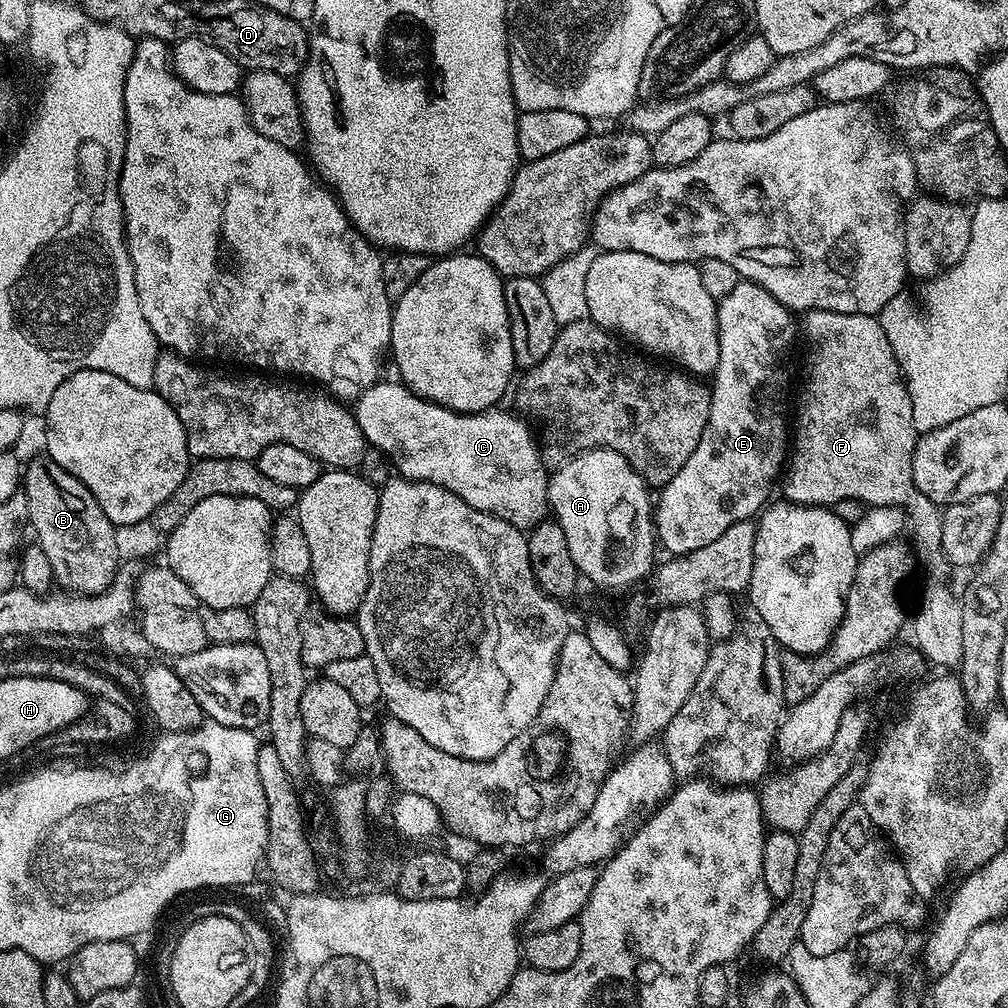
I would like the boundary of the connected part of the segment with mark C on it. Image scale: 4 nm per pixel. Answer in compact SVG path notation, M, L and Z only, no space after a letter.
M377 382L371 384L361 396L356 397L354 401L354 415L358 426L362 430L365 441L381 456L390 461L391 467L396 468L401 477L406 480L421 480L422 482L430 482L431 484L440 484L446 490L453 492L458 498L462 498L462 502L466 502L470 506L474 506L474 510L482 510L489 512L491 516L501 516L506 522L510 522L515 528L521 530L531 530L549 515L550 509L548 506L548 478L550 475L549 469L546 467L546 461L542 455L541 449L538 447L538 440L532 437L532 432L528 429L529 421L523 415L512 412L496 412L500 410L489 410L487 412L455 412L449 408L444 408L441 404L432 404L428 400L423 400L421 396L416 396L411 390L404 387L403 383L395 382L396 384L383 384Z

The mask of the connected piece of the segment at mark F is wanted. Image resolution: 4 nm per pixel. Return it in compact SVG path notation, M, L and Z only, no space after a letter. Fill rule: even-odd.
M815 310L809 311L807 315L803 317L802 320L802 336L805 336L808 339L808 377L804 380L804 393L800 396L800 413L796 416L796 424L794 420L794 439L790 444L790 459L786 464L786 471L782 476L782 484L784 480L784 496L783 499L787 501L789 504L806 504L809 506L835 506L838 502L842 502L843 500L861 500L865 504L865 506L871 507L898 507L906 510L907 519L910 521L910 530L912 528L912 540L911 543L914 545L914 556L918 561L919 567L920 564L924 567L924 585L920 588L920 605L916 608L916 621L911 621L910 624L910 632L912 628L912 632L916 635L916 644L915 647L918 649L918 652L921 657L925 661L928 660L932 664L937 664L940 667L940 670L956 670L959 669L960 659L962 658L962 610L960 609L960 598L959 595L954 591L952 593L952 588L948 585L948 572L950 573L950 565L946 557L944 556L944 551L942 550L942 508L941 505L935 504L930 498L926 498L923 494L918 491L918 489L914 486L914 478L912 477L912 455L914 454L914 450L916 449L916 442L918 439L918 433L916 427L914 426L914 414L912 413L912 403L910 402L910 394L908 393L908 384L906 383L906 377L903 372L900 371L900 363L896 361L896 355L894 354L894 350L890 346L890 338L886 338L886 330L882 330L882 326L880 325L879 319L876 316L867 316L866 314L858 314L855 312L854 314L842 314L841 312L817 312Z

